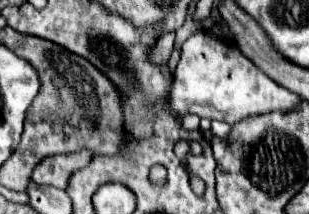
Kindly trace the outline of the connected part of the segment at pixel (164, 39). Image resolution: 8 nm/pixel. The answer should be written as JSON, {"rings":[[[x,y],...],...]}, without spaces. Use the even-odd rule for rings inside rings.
{"rings":[[[165,32],[165,34],[161,36],[161,40],[159,40],[157,46],[155,46],[155,52],[151,52],[155,64],[161,64],[161,62],[169,60],[169,54],[171,54],[171,50],[173,50],[173,42],[175,42],[175,32]]]}

